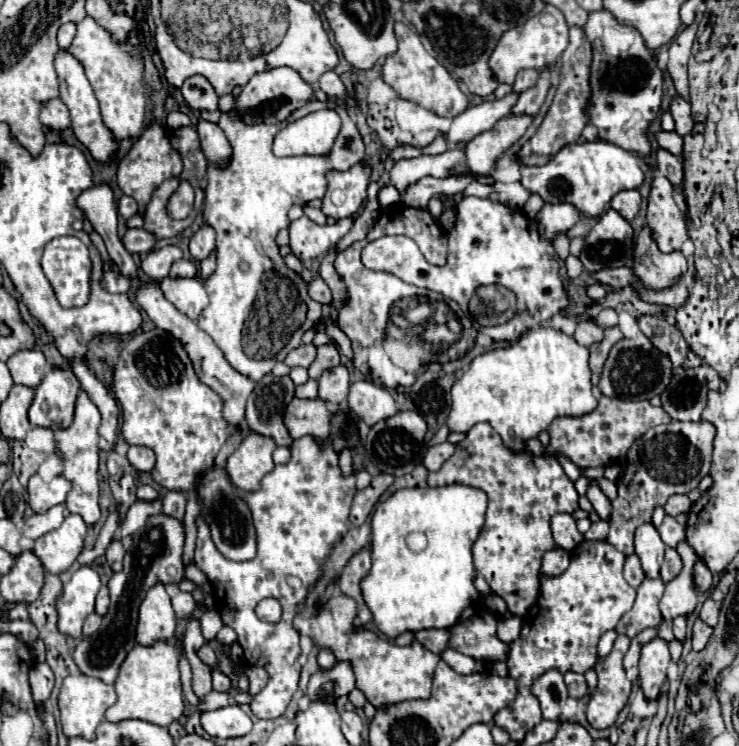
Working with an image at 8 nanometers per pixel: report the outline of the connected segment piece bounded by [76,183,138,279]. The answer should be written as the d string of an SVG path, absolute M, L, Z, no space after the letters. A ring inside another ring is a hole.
M108 183L92 185L90 189L82 191L76 197L76 207L82 209L84 217L94 225L94 229L104 239L108 253L112 261L120 267L120 273L136 279L136 263L132 261L132 255L124 249L120 237L118 237L118 211L114 203L114 191Z

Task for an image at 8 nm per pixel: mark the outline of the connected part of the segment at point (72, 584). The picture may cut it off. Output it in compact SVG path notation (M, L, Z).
M84 565L76 571L68 583L64 583L62 595L56 601L58 607L58 629L68 637L82 635L84 619L94 613L94 599L100 591L98 573Z

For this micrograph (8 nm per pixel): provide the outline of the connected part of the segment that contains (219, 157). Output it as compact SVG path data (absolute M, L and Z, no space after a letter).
M200 119L196 129L198 129L198 135L200 135L200 143L202 143L202 151L204 151L206 159L210 163L226 165L232 149L230 149L228 139L224 137L222 129L216 123L210 123L210 121L204 121L204 119Z

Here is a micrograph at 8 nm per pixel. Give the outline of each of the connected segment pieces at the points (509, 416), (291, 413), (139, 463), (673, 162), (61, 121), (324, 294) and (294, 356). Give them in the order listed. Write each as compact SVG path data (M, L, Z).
M538 327L522 335L516 345L486 351L470 363L470 369L452 385L452 409L448 415L448 427L450 431L466 433L476 423L490 423L494 431L504 439L504 445L510 451L520 453L524 449L520 445L546 431L556 417L582 417L586 413L592 413L596 405L598 399L592 393L588 369L588 347L578 345L574 337L568 337L562 331Z
M292 399L286 413L284 423L294 439L312 435L316 441L326 441L332 427L332 413L326 403L320 399Z
M132 445L128 449L128 461L136 471L152 471L154 467L154 451L148 447L136 447Z
M660 149L658 151L658 171L672 183L672 187L682 193L682 183L684 183L684 165L678 157L672 157L668 151Z
M56 99L56 101L48 101L48 105L44 105L44 113L40 113L40 121L54 131L64 131L70 127L70 111L68 107Z
M314 277L314 281L308 283L308 295L322 305L332 303L332 291L328 289L328 285L324 285L324 281L320 277Z
M300 345L296 349L292 349L292 353L288 353L286 357L286 365L288 367L310 367L316 359L316 347L314 345Z

